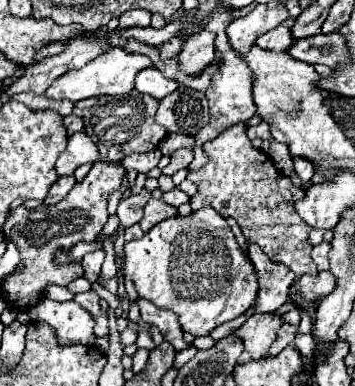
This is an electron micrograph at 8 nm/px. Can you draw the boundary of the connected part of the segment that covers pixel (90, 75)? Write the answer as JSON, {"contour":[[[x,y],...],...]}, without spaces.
{"contour":[[[112,48],[112,50],[104,52],[104,54],[100,54],[98,58],[90,60],[86,66],[76,68],[76,70],[68,70],[60,78],[56,78],[54,84],[46,90],[46,98],[52,98],[52,100],[68,98],[70,102],[76,104],[78,100],[86,100],[86,98],[100,96],[100,94],[122,96],[122,94],[128,94],[134,88],[136,74],[146,66],[152,66],[146,56],[142,56],[142,54],[126,54],[124,50]]]}

